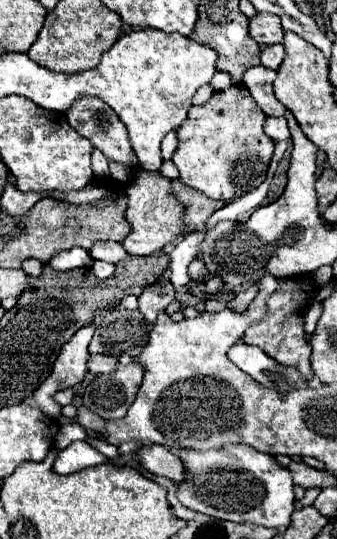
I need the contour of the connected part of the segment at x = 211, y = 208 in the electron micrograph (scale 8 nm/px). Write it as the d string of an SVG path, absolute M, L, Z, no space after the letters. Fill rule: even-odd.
M176 181L176 187L174 187L174 193L178 197L180 203L186 205L186 217L184 217L184 233L190 233L190 231L200 231L208 217L218 211L222 205L226 203L220 203L220 201L214 201L214 199L206 199L204 193L196 191L196 189L190 189L182 183Z

